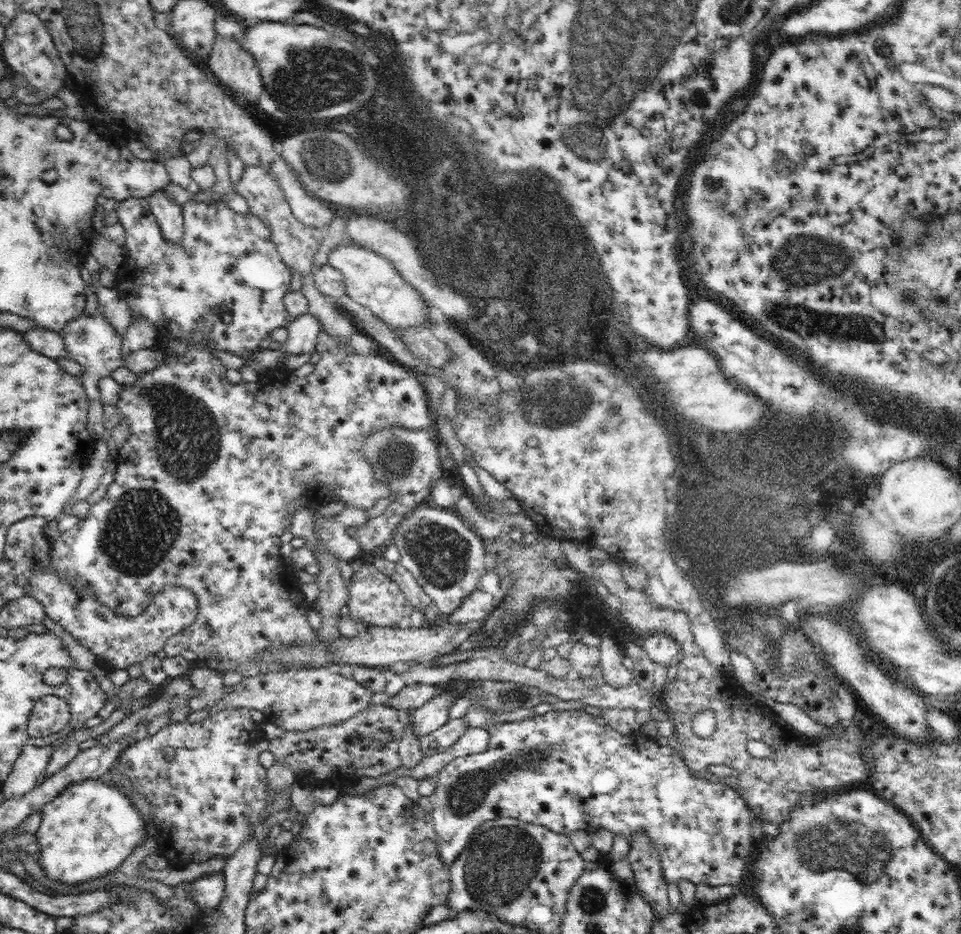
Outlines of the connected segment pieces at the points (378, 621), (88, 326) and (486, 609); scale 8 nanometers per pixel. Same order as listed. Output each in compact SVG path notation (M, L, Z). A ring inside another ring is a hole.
M372 563L361 566L361 569L356 572L349 590L350 618L361 620L364 622L364 627L366 625L394 627L403 617L410 617L414 609L404 595L404 591L400 589L400 585L380 572Z
M83 314L78 321L68 323L62 330L61 335L66 341L66 346L71 351L71 358L79 362L85 370L84 386L87 387L87 395L91 401L100 400L99 383L112 373L122 367L120 358L121 337L117 336L111 325L105 320L103 315L90 316Z
M477 589L472 596L460 606L460 610L447 617L454 624L461 625L472 621L487 621L496 608L500 608L505 597L492 595L490 592Z

